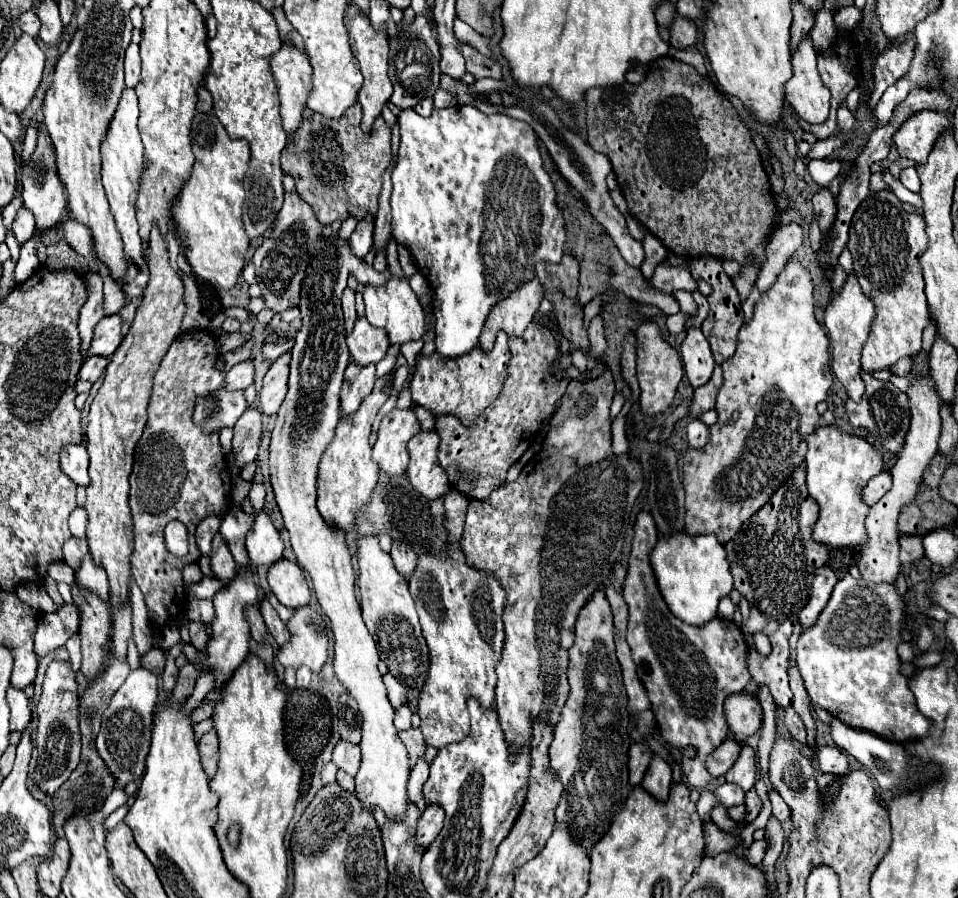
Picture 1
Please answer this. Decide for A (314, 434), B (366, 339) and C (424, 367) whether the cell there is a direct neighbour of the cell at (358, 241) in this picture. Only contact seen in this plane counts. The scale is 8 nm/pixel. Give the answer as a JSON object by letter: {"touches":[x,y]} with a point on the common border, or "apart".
{"A":{"touches":[352,250]},"B":"apart","C":"apart"}

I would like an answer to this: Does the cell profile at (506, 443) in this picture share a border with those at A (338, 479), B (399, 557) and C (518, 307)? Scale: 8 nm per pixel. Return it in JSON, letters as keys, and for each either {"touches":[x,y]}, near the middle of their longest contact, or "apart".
{"A":"apart","B":"apart","C":{"touches":[523,331]}}

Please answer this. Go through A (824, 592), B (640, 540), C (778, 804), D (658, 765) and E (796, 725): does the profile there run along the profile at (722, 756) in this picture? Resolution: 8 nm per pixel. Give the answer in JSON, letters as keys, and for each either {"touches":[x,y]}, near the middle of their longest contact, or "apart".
{"A":"apart","B":{"touches":[710,754]},"C":"apart","D":"apart","E":"apart"}

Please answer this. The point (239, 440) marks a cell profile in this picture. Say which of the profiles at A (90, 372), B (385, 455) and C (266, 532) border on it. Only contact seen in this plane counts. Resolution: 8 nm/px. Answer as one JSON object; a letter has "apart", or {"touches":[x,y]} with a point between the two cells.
{"A":"apart","B":"apart","C":"apart"}

